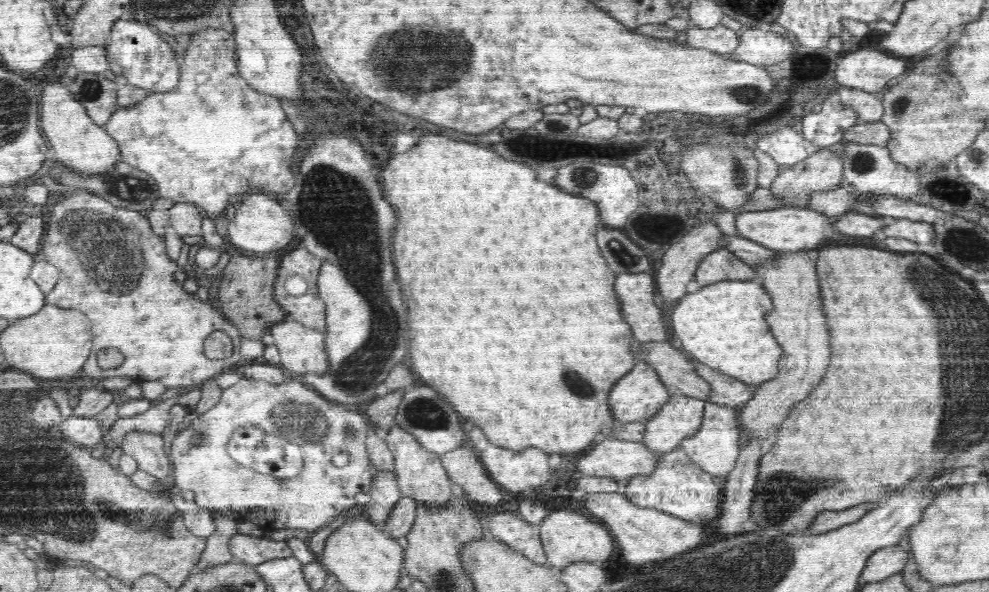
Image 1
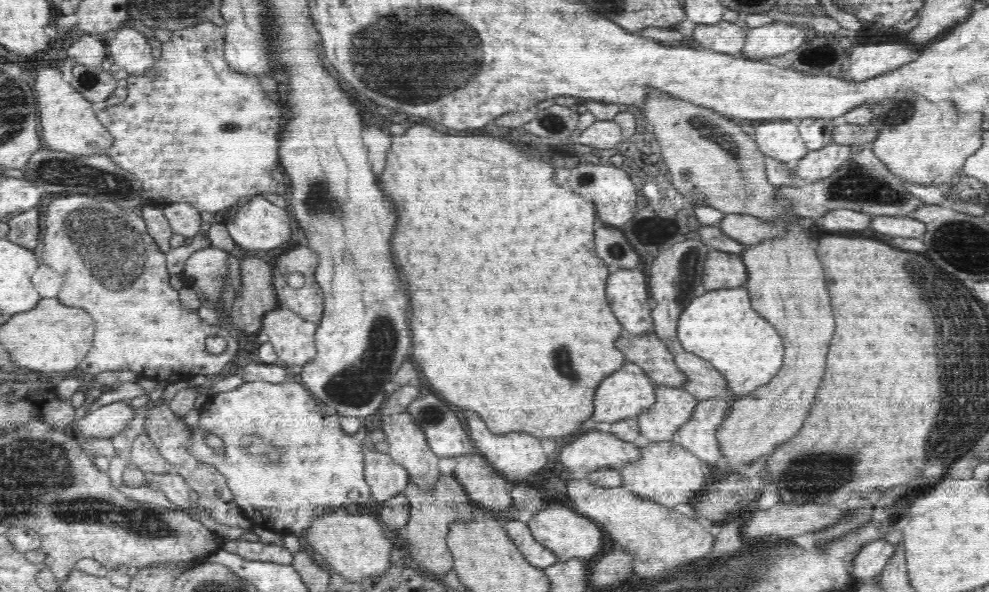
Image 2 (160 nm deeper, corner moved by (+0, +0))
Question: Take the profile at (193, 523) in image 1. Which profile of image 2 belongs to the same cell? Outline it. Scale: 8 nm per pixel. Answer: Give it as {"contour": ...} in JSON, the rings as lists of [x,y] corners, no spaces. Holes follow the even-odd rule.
{"contour":[[[145,472],[146,487],[150,489],[161,490],[165,498],[174,504],[177,509],[188,512],[188,508],[192,506],[190,501],[190,486],[188,482],[176,474],[151,474]]]}

